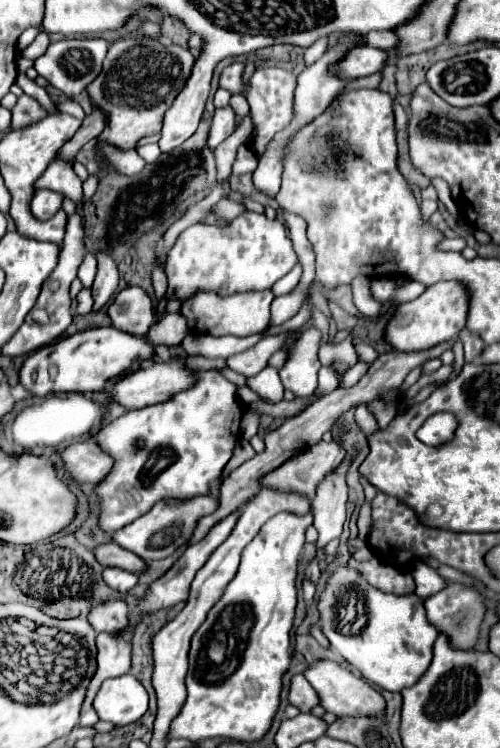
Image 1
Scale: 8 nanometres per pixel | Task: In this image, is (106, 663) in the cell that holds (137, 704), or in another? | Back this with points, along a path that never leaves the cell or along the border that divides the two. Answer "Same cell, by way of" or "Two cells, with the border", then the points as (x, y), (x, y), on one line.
Two cells, with the border (92, 707), (95, 696), (97, 695), (97, 692), (100, 690), (101, 684), (104, 683), (105, 680), (111, 678), (118, 678), (132, 672)

